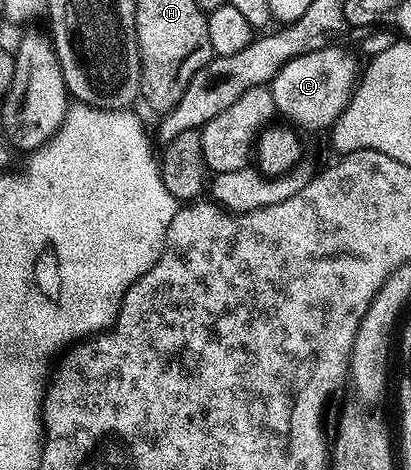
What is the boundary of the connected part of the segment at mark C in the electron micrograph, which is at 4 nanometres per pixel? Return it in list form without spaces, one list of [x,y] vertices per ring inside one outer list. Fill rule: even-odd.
[[[328,44],[320,50],[305,52],[289,60],[289,64],[285,64],[285,68],[281,68],[281,72],[277,72],[277,76],[269,83],[276,111],[289,118],[287,120],[296,127],[304,126],[307,130],[330,131],[341,116],[341,112],[349,104],[351,93],[355,90],[356,55],[352,54],[342,50],[339,44]]]

